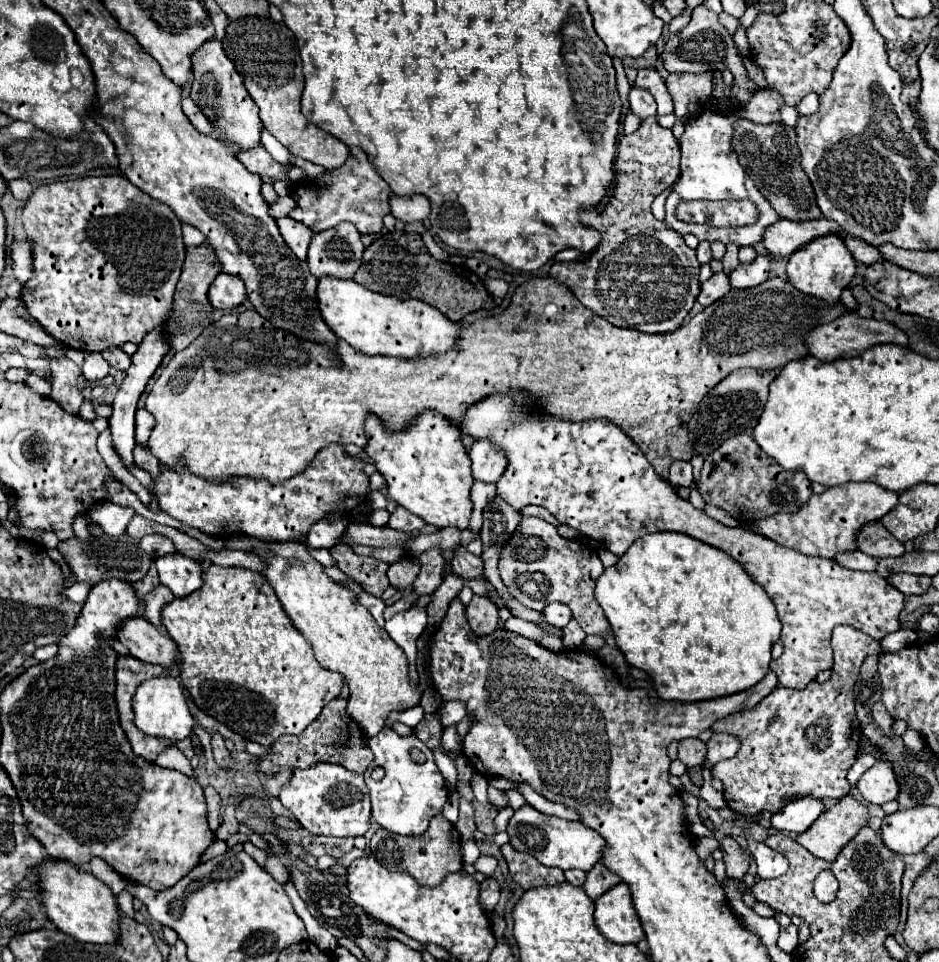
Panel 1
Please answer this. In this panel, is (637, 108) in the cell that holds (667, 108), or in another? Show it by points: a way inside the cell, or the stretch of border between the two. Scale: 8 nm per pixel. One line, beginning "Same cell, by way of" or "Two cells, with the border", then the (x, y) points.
Two cells, with the border (634, 85), (638, 86), (639, 88), (644, 88), (646, 91), (649, 91), (653, 95), (653, 98), (656, 102), (656, 115)

